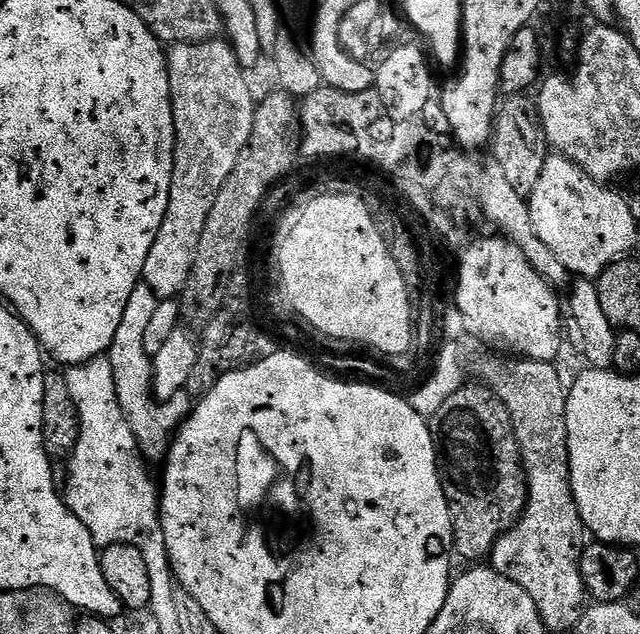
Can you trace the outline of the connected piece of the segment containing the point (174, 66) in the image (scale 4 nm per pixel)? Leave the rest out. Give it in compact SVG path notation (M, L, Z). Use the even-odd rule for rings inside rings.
M225 40L187 41L175 44L169 50L168 64L170 98L174 112L172 187L168 195L168 211L164 215L164 223L160 223L156 243L152 243L152 251L148 259L144 259L142 272L142 281L159 299L177 298L188 283L192 263L196 263L196 247L200 247L200 235L204 235L204 227L216 203L216 195L220 195L220 187L224 187L228 175L232 175L232 167L236 167L236 159L240 159L240 151L244 151L252 135L256 104L251 92L248 91L243 68L238 63L237 55Z

